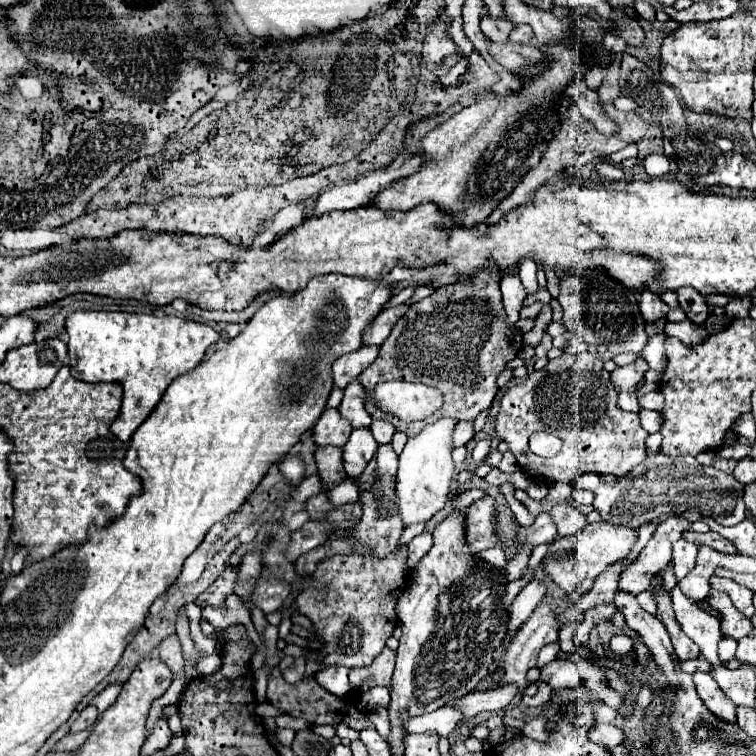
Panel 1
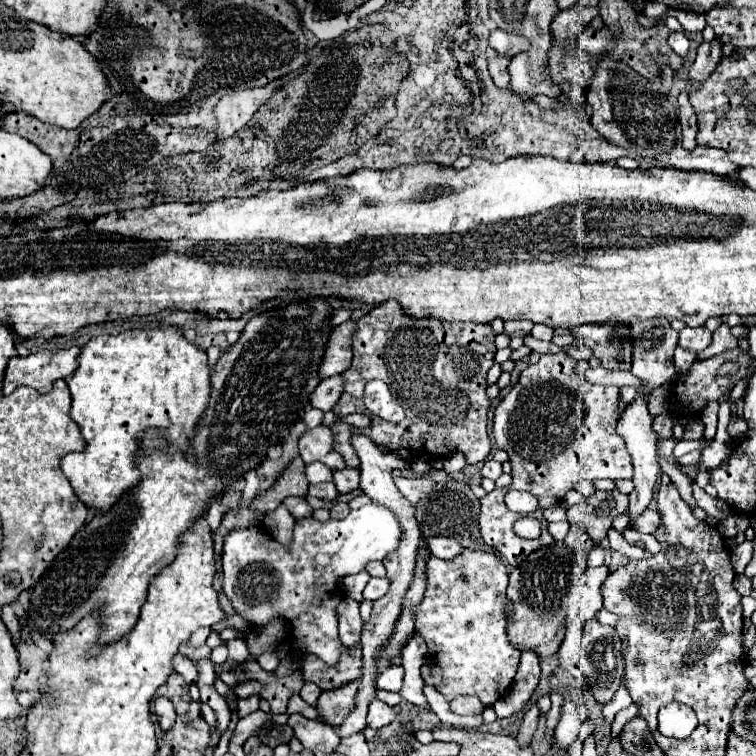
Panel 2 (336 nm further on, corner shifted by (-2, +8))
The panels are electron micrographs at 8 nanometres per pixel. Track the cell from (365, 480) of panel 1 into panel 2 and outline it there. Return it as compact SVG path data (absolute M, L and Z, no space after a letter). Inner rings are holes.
M333 482L313 484L313 486L309 486L309 494L311 494L311 496L317 496L317 498L321 498L321 500L325 500L325 502L333 502L333 500L339 496Z

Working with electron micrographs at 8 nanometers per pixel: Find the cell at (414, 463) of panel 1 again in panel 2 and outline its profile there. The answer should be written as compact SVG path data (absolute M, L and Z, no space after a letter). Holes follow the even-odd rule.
M375 502L351 510L343 520L327 520L321 524L315 518L305 518L295 522L293 542L289 548L277 544L269 534L261 532L261 528L255 526L247 530L233 530L225 536L223 546L223 592L229 596L237 614L253 622L255 626L263 626L275 616L289 620L291 638L297 648L305 648L305 652L319 656L323 662L335 664L339 660L341 648L335 614L339 600L333 600L337 580L347 574L361 572L371 560L383 560L387 554L397 550L401 538L403 528L399 524L399 518L389 508Z

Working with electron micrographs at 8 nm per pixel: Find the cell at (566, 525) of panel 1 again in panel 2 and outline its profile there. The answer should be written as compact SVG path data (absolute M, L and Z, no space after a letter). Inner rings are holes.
M571 526L569 528L569 534L567 534L567 538L565 538L565 544L567 546L571 546L575 552L579 552L579 554L587 554L589 550L591 550L591 538L589 538L589 534L585 534L585 530L581 530L581 526Z

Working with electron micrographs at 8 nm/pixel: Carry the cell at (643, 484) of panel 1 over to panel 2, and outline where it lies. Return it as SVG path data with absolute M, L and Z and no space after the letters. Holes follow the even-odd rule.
M611 490L611 492L595 492L593 496L589 496L587 500L575 504L573 508L569 508L569 522L579 522L585 526L587 534L591 536L591 540L601 542L611 524L613 518L617 518L619 514L627 512L629 508L629 496L619 492L619 490Z

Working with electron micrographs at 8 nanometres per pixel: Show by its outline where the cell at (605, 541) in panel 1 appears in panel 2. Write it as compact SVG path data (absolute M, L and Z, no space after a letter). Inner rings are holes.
M563 542L553 546L543 546L531 552L511 574L507 596L513 602L513 622L507 624L509 642L519 648L531 648L539 658L551 656L559 650L565 638L565 616L561 612L561 596L565 594L571 580L579 578L587 568L587 558L579 556L575 550L569 550Z

